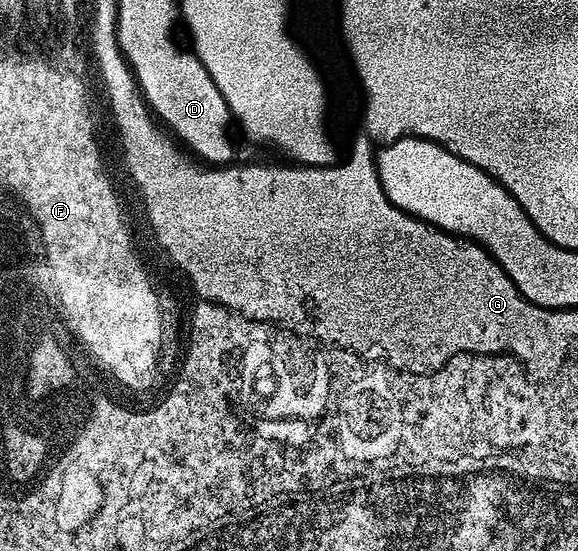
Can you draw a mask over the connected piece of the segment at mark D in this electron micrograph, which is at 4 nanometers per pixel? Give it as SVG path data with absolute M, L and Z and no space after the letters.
M148 23L148 33L119 32L118 43L130 70L138 80L138 88L150 112L155 115L170 112L169 132L183 150L210 165L226 165L235 160L230 142L232 118L216 83L208 75L197 56L181 53L170 38L171 25Z

